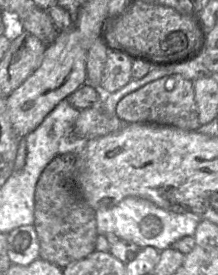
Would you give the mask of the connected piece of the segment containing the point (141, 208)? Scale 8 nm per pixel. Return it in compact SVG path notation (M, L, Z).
M135 196L126 197L111 208L99 208L95 212L98 235L112 232L119 239L134 242L140 249L152 246L160 252L182 237L193 236L198 223L202 220L194 213L165 210L147 199Z

